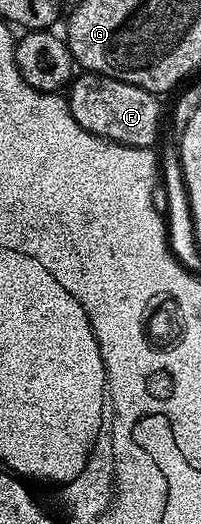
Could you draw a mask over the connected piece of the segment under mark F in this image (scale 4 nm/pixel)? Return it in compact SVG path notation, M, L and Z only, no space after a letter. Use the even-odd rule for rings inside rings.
M81 72L74 77L67 90L67 101L71 116L87 132L98 134L112 142L122 142L125 146L154 145L157 129L161 126L161 106L158 95L147 92L135 84L115 80L111 76Z

